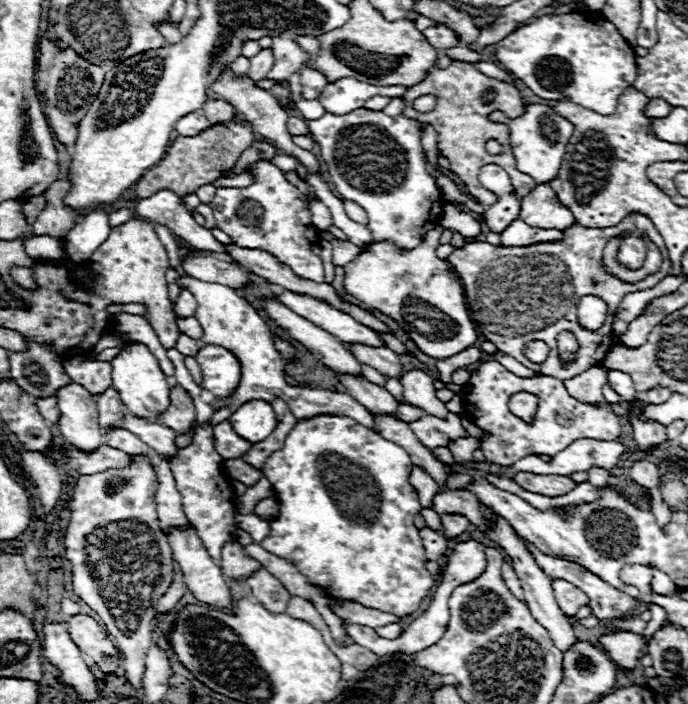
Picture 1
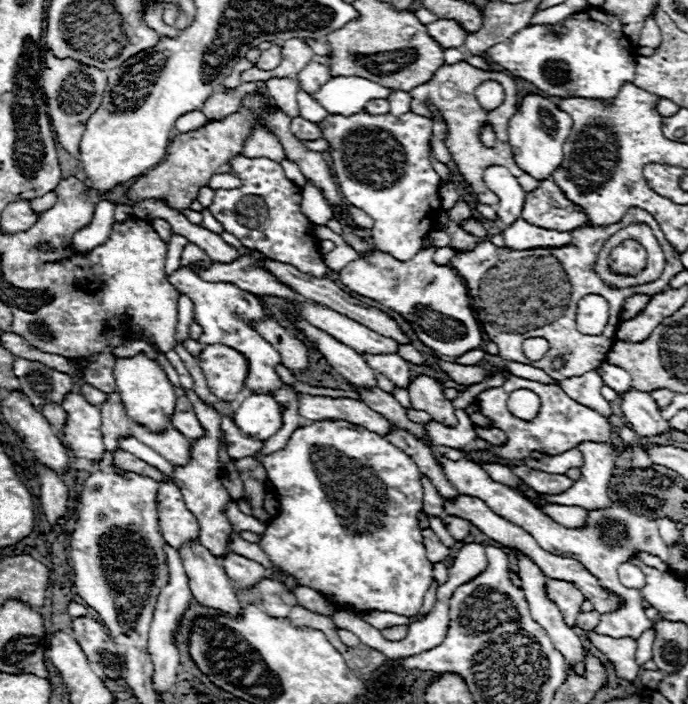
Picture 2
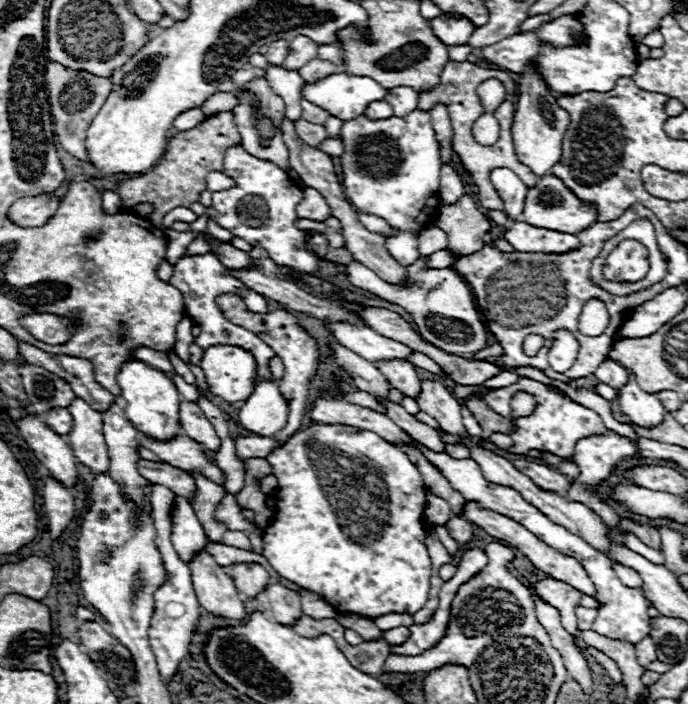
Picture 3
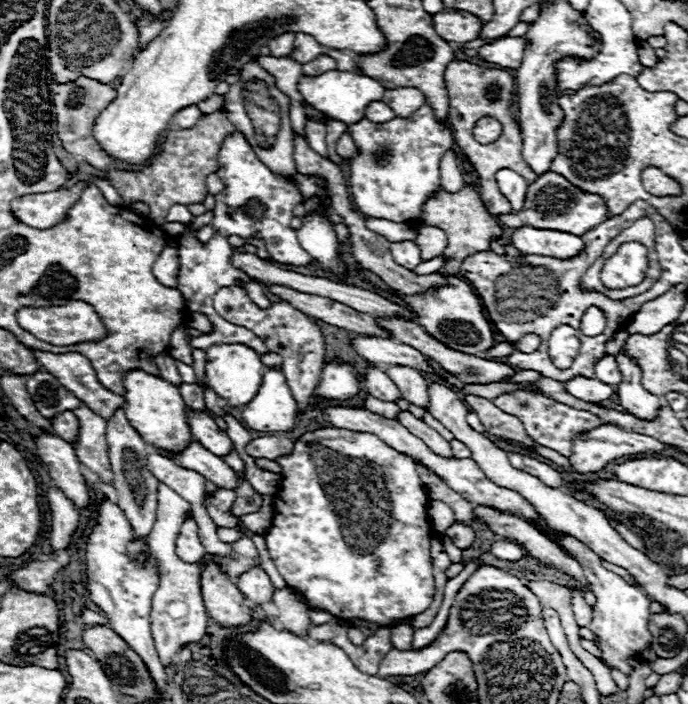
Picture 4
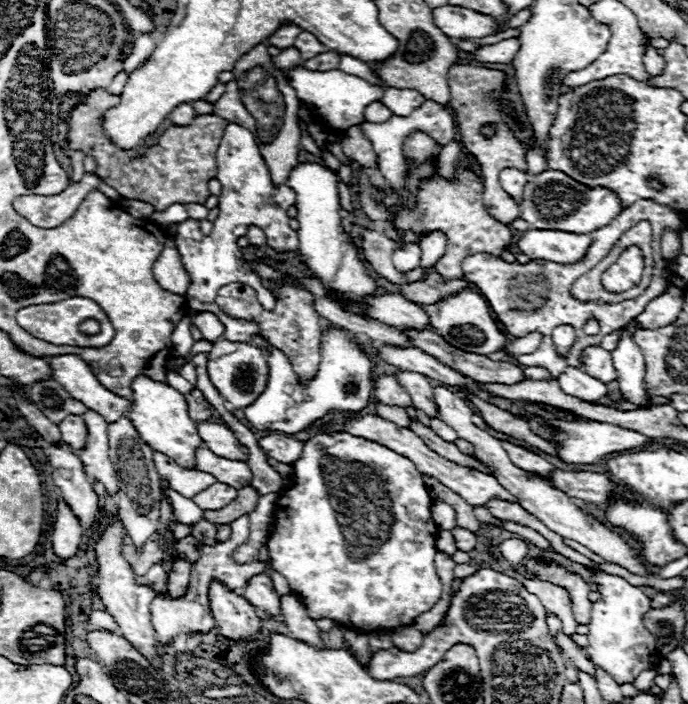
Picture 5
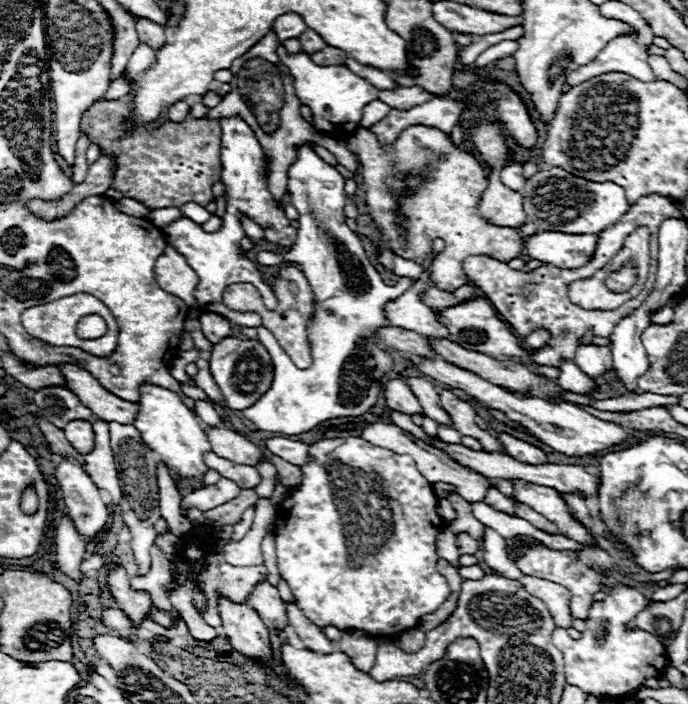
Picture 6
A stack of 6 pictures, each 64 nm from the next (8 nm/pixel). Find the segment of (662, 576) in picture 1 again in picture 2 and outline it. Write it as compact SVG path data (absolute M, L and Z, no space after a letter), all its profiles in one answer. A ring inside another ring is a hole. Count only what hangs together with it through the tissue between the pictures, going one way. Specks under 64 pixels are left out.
M638 552L638 557L643 560L643 562L650 566L654 567L661 572L667 571L667 565L658 557L653 556L651 554L645 553L645 552Z

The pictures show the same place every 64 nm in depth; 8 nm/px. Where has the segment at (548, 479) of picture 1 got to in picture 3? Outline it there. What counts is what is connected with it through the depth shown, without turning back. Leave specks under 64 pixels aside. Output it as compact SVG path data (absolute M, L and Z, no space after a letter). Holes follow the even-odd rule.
M514 460L512 464L514 464L522 474L530 476L530 478L534 480L534 484L538 484L538 486L544 488L544 490L566 494L568 488L570 488L570 484L572 484L564 474L560 474L558 470L552 470L550 466L536 464L536 462L528 462L528 460Z

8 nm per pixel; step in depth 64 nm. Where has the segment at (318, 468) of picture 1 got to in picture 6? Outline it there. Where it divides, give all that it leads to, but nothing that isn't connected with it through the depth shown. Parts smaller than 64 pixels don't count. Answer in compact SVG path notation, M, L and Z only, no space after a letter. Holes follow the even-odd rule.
M354 436L336 438L336 440L318 440L316 444L308 446L308 454L310 454L310 462L306 466L302 466L302 474L304 474L302 484L280 502L278 510L282 510L282 512L278 512L278 516L276 516L278 570L280 570L280 576L292 588L298 608L302 608L302 612L306 612L306 618L314 620L314 624L318 624L320 628L324 628L324 626L336 626L340 630L356 628L356 630L370 632L374 636L398 636L402 632L414 628L424 614L438 610L450 596L450 586L448 586L446 578L436 570L436 562L438 562L436 536L438 536L438 532L442 532L446 528L446 524L442 524L442 518L436 512L438 498L432 490L432 484L418 472L416 462L408 454L396 454L392 450L374 446L374 444L370 444L362 438L354 438Z

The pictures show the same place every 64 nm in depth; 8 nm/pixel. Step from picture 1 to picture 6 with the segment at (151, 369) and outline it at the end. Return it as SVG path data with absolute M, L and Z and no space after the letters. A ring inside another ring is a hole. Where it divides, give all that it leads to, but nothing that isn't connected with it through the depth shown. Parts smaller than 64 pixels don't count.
M142 384L140 390L140 412L134 420L134 426L138 428L138 432L142 432L142 440L146 440L146 444L150 444L150 448L154 448L154 452L158 452L160 458L168 464L172 478L192 476L196 488L204 488L202 476L204 472L208 472L204 464L204 452L210 452L212 446L198 418L184 406L184 402L172 390L152 384Z

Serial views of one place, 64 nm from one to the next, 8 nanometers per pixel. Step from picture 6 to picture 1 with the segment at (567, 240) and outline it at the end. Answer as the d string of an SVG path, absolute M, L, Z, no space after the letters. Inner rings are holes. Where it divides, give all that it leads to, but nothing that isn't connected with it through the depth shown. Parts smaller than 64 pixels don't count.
M514 220L500 236L502 236L502 246L532 246L538 242L554 242L564 238L560 230L534 228L528 226L524 220Z

